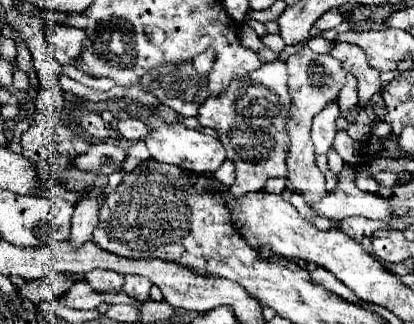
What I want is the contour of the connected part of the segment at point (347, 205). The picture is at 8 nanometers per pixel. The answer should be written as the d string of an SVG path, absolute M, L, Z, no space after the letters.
M341 171L337 189L331 191L323 201L319 201L313 211L331 221L343 221L355 215L379 221L395 217L393 209L389 207L389 197L379 197L375 193L365 193L357 189L355 171Z

